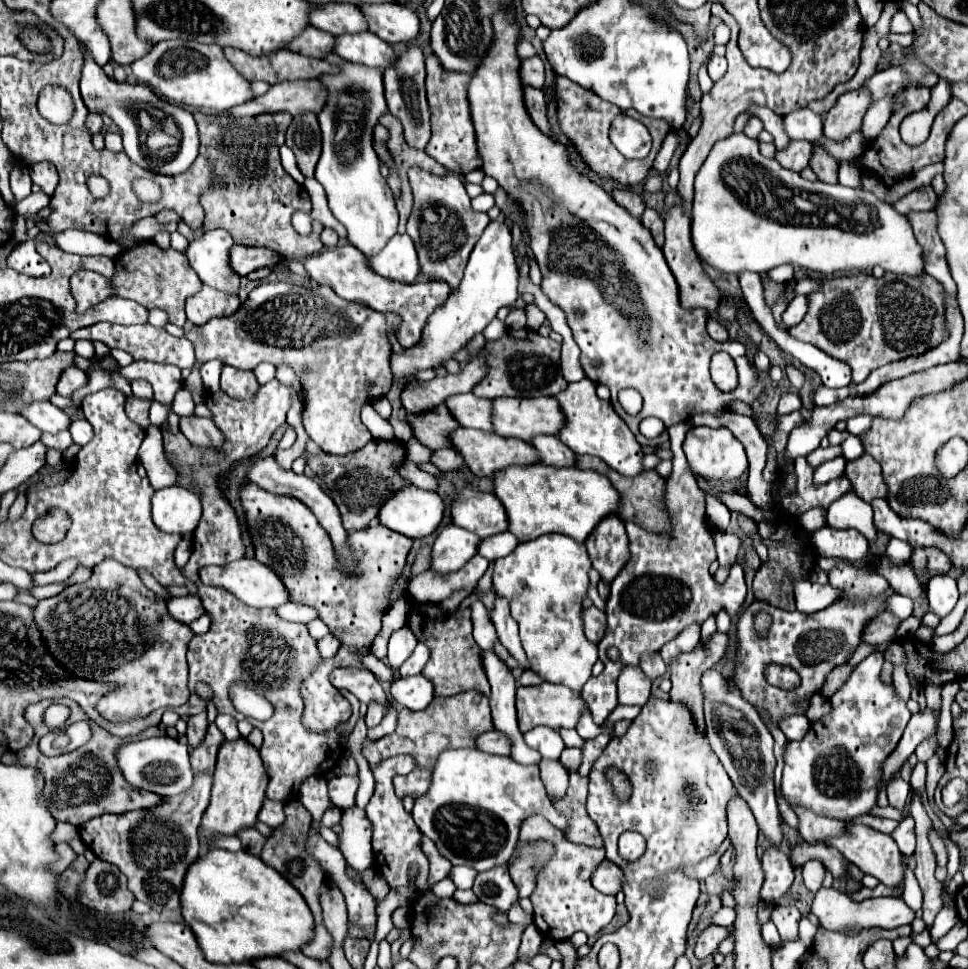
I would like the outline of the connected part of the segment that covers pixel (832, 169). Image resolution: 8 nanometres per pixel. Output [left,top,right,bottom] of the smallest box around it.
[809,142,839,184]

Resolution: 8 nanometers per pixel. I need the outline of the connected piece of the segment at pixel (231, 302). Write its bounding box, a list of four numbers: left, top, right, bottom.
[185,284,241,326]

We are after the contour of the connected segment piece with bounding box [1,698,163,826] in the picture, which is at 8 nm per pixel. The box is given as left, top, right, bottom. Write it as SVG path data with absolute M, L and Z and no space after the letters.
M43 700L39 704L31 704L31 708L27 708L25 718L27 722L33 724L35 728L35 738L33 742L19 750L19 752L7 752L1 762L7 766L29 766L29 768L37 768L43 778L45 778L45 788L43 788L43 796L47 802L47 808L51 812L51 816L57 822L69 822L73 826L81 826L83 822L101 816L101 814L123 814L127 810L143 810L143 808L155 808L163 804L161 796L155 796L153 792L135 788L133 784L129 784L125 780L125 776L121 774L119 766L117 766L117 748L123 744L133 742L133 738L115 738L109 732L105 732L103 728L99 728L95 722L89 722L91 726L91 740L87 744L83 744L81 748L63 754L63 756L45 756L39 750L39 738L45 736L47 732L51 732L49 726L45 726L43 722L43 714L51 704L63 704L71 710L67 722L77 722L77 720L89 720L83 710L79 708L79 704L75 704L73 700Z

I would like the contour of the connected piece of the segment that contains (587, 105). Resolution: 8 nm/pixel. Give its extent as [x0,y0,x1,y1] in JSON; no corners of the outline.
[555,76,673,186]

